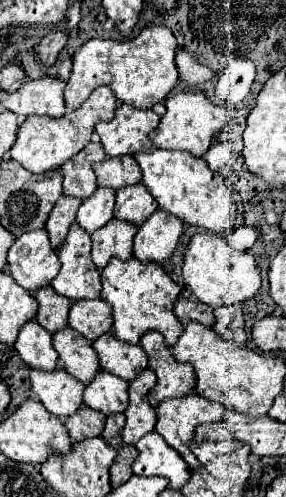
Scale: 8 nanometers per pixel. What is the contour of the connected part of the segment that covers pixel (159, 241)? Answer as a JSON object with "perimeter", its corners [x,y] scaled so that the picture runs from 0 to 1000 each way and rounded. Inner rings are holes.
{"perimeter":[[[549,423],[528,443],[514,443],[514,451],[486,455],[472,471],[465,511],[500,531],[570,531],[612,507],[633,471],[640,447],[612,443],[612,435],[584,435],[584,427]]]}

